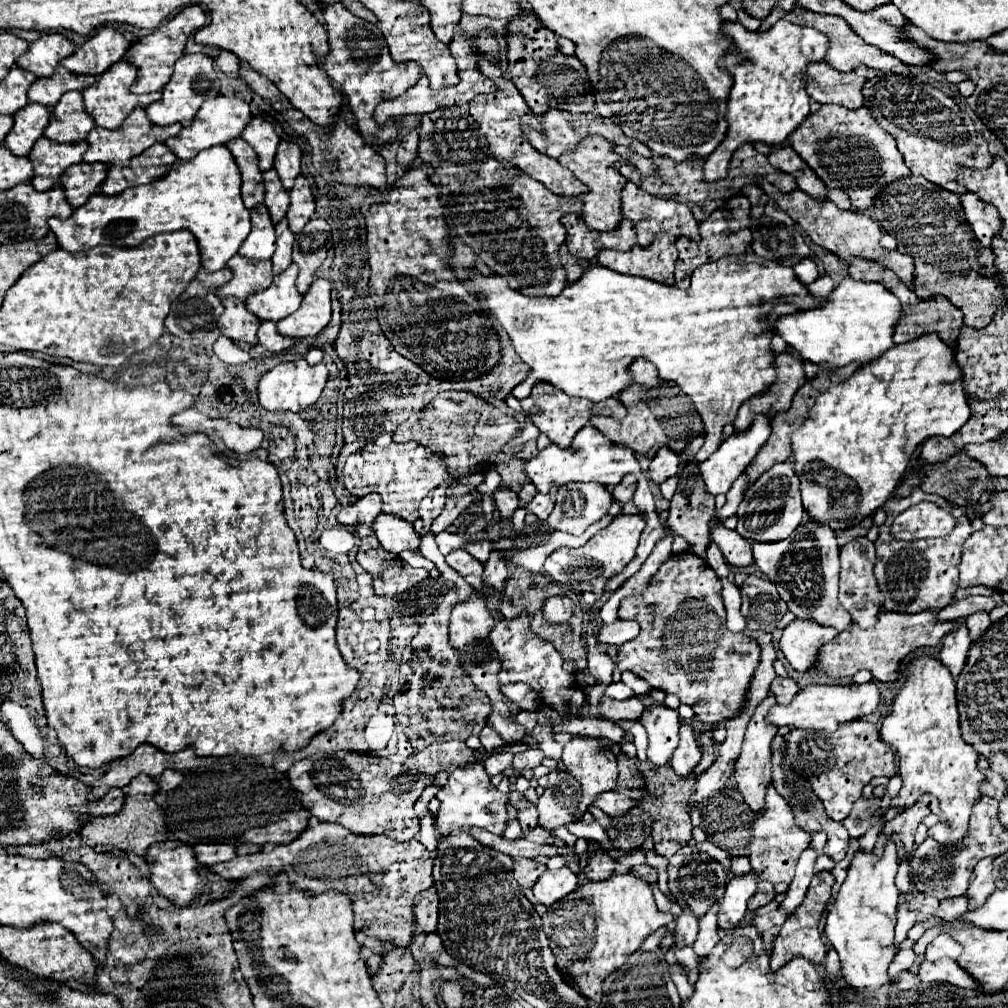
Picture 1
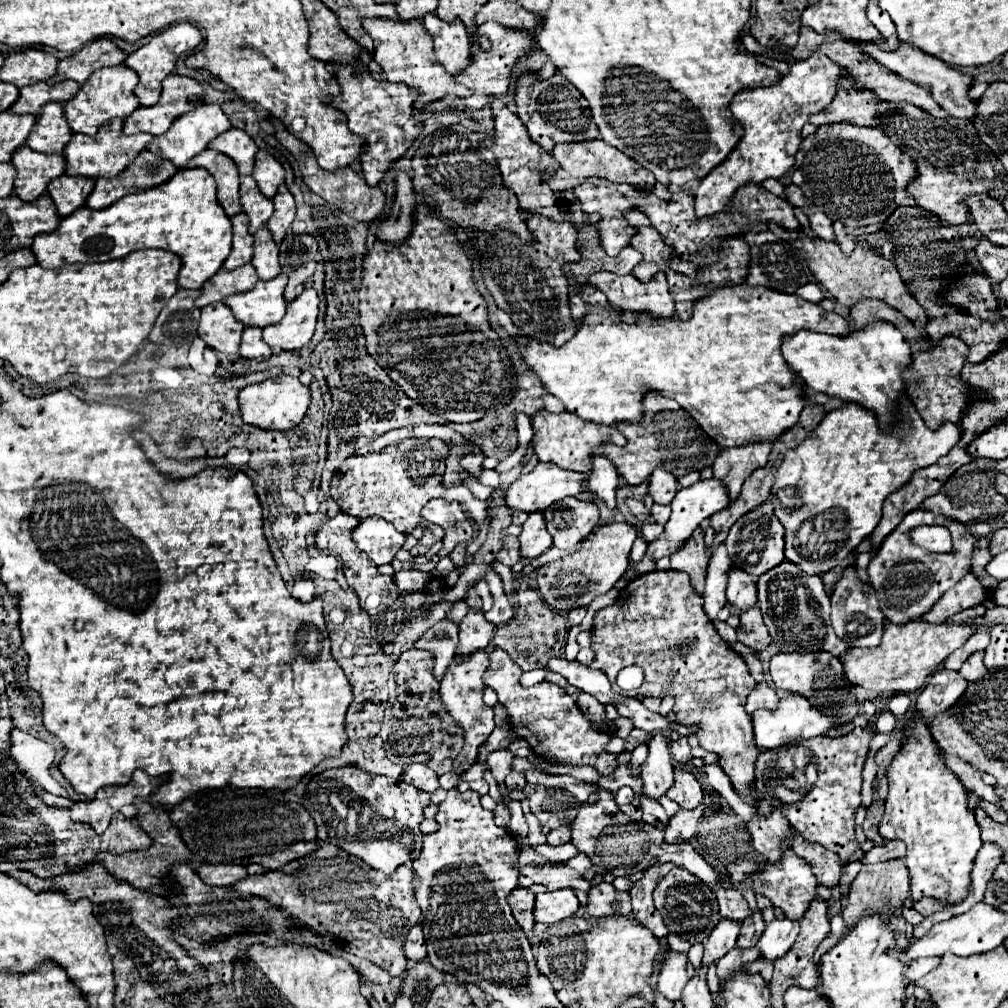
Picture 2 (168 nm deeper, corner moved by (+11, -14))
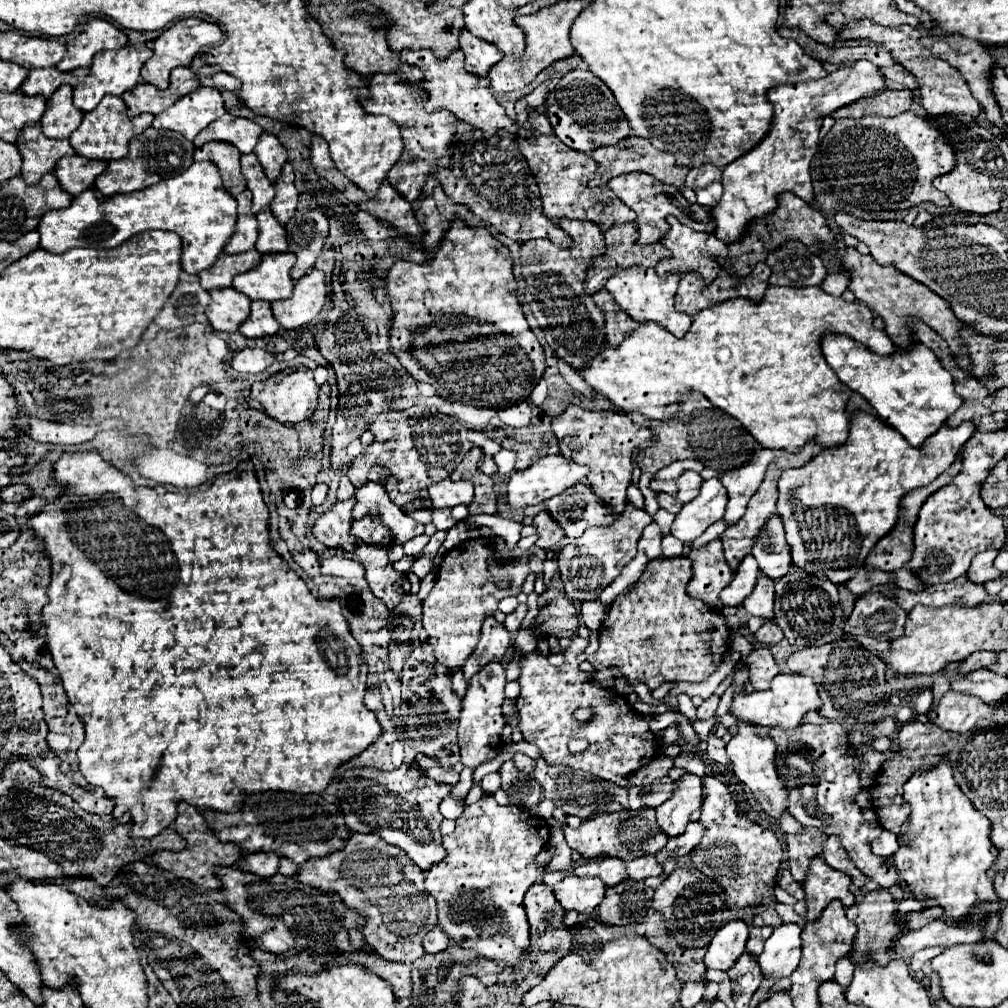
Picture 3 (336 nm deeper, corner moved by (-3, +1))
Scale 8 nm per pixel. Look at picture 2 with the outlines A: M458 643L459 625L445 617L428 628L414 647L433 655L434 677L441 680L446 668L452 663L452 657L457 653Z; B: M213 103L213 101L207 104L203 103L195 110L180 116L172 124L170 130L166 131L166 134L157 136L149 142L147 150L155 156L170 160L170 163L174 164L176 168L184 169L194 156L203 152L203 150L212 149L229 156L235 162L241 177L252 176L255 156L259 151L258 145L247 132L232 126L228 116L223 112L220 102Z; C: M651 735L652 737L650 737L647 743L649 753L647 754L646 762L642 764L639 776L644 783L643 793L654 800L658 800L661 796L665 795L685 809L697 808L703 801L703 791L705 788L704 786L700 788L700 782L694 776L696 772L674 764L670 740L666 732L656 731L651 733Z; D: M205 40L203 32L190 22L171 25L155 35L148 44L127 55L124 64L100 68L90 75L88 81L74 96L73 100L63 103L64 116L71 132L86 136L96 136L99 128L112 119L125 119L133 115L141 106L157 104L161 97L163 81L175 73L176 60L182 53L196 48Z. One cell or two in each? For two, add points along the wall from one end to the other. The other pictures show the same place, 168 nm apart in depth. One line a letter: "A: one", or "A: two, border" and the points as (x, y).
A: one
B: two, border (232, 127), (212, 139), (208, 144), (209, 148)
C: two, border (676, 765), (672, 769), (673, 782), (665, 791), (665, 794)
D: two, border (124, 65), (127, 65), (137, 76), (137, 84), (133, 91), (141, 105)

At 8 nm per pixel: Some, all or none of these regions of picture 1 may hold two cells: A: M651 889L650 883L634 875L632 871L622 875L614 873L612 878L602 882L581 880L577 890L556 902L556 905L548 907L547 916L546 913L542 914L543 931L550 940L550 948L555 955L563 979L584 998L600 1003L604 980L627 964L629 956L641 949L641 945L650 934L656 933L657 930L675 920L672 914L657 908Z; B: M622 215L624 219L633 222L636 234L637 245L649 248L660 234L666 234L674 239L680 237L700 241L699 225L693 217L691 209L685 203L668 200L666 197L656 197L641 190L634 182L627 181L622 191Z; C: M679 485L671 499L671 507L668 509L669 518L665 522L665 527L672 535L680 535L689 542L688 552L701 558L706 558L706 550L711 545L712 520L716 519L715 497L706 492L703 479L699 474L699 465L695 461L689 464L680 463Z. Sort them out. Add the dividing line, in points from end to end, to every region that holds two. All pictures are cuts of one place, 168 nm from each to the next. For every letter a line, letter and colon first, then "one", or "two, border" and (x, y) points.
A: one
B: one
C: one

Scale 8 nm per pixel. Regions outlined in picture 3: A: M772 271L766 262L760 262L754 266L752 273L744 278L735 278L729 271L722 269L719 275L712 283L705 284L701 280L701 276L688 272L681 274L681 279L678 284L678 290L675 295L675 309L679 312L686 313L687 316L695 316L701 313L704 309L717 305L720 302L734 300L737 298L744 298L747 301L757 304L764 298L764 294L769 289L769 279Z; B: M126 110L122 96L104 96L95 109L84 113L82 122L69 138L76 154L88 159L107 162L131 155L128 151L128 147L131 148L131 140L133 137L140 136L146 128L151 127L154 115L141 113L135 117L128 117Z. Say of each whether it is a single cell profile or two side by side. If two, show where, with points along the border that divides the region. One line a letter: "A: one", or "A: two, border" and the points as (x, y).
A: one
B: one

